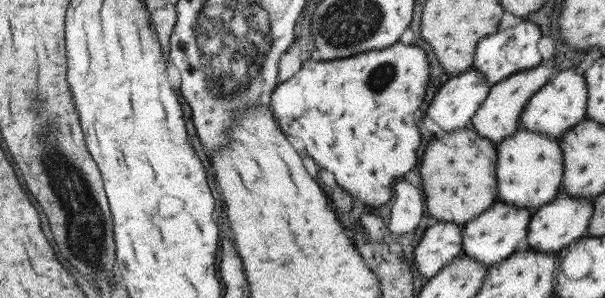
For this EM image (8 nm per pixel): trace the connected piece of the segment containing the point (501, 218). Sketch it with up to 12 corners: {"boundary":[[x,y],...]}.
{"boundary":[[496,199],[462,225],[461,253],[488,267],[522,247],[528,210]]}

